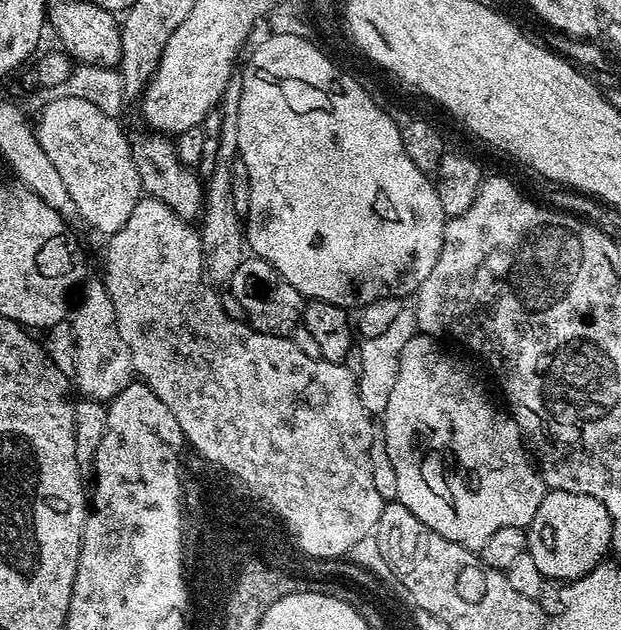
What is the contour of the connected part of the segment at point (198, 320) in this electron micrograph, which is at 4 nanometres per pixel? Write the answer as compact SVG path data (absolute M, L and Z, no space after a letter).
M144 195L141 199L139 199L136 203L136 207L132 207L132 215L128 215L128 221L124 223L124 227L120 227L120 231L109 234L108 241L110 241L110 246L108 246L106 249L107 275L105 274L104 280L106 282L106 290L110 292L110 298L116 307L116 323L120 327L120 335L124 339L124 343L127 345L127 347L130 348L135 374L137 374L137 376L141 378L145 384L149 385L150 390L152 390L154 394L156 394L159 399L162 400L162 402L165 403L165 405L172 411L172 415L176 419L176 423L180 423L180 427L182 428L182 436L185 444L189 446L189 448L191 445L191 447L194 448L204 460L211 461L211 463L214 465L219 465L219 467L223 469L223 471L221 471L223 474L230 474L234 477L240 475L241 477L245 478L245 481L249 482L250 486L254 486L254 489L258 490L258 493L262 493L262 496L268 496L269 502L273 509L273 516L275 518L278 516L279 519L286 524L286 529L291 533L292 536L294 536L295 543L298 544L308 556L318 557L317 559L345 558L349 549L354 543L359 542L360 539L364 539L365 536L373 534L376 523L380 519L380 511L382 510L382 506L384 504L384 496L382 497L381 491L378 490L378 481L376 478L374 478L374 465L372 462L370 462L370 448L372 448L374 445L374 425L372 422L370 422L373 421L372 415L364 407L364 403L358 394L358 377L356 376L355 370L353 373L353 371L348 367L349 364L339 363L336 361L326 361L323 359L323 357L317 356L313 352L310 352L311 354L305 353L305 351L302 350L296 342L294 342L294 339L291 339L290 337L277 337L276 335L261 333L260 331L256 331L253 327L251 327L245 320L230 318L228 315L226 315L224 307L221 306L219 290L215 288L213 284L208 283L206 270L204 268L204 258L202 255L202 240L200 240L198 237L197 228L195 228L191 222L186 221L184 218L178 215L176 211L172 209L172 207L165 205L160 199L156 199L155 197L151 197L149 195Z

